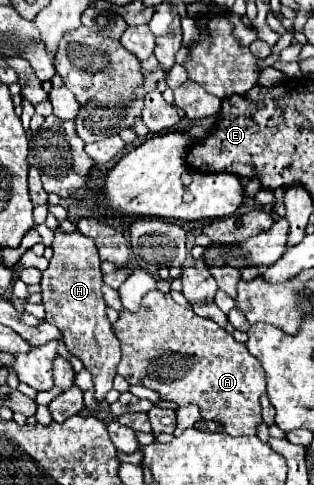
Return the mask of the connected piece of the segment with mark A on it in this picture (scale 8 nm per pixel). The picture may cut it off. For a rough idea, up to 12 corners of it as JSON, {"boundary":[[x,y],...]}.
{"boundary":[[152,290],[112,324],[118,374],[196,404],[230,436],[262,424],[264,368]]}

